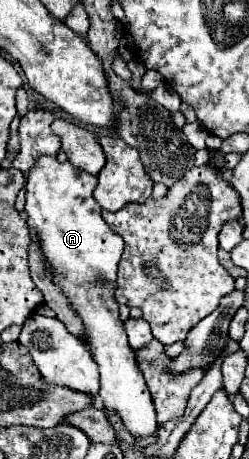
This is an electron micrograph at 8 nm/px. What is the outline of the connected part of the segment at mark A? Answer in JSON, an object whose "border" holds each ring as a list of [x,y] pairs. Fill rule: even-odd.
{"border":[[[44,156],[34,164],[34,168],[28,174],[26,182],[26,214],[28,214],[28,228],[36,232],[40,250],[46,260],[46,268],[50,270],[50,280],[64,292],[74,312],[84,322],[86,332],[86,344],[90,346],[90,352],[100,368],[100,398],[104,402],[104,410],[108,414],[116,414],[124,428],[134,438],[150,438],[158,430],[156,422],[156,410],[150,396],[150,390],[146,386],[146,380],[136,364],[136,354],[128,344],[128,336],[124,330],[124,322],[120,320],[118,302],[114,298],[116,294],[116,266],[124,252],[124,240],[122,236],[116,236],[116,232],[110,232],[110,226],[102,218],[102,208],[92,198],[92,192],[96,188],[96,176],[74,168],[70,162],[60,164],[56,158]]]}

